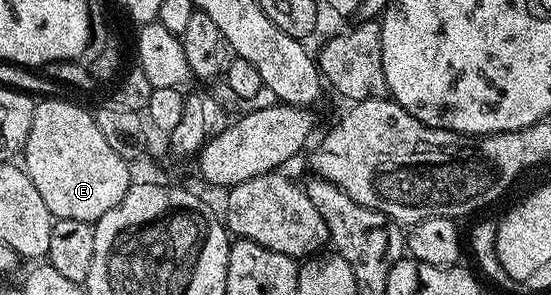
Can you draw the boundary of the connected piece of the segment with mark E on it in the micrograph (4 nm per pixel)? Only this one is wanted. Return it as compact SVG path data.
M44 97L33 106L30 133L22 152L22 166L30 181L34 181L34 189L38 189L52 216L95 224L97 219L110 213L122 197L126 197L130 186L130 163L110 149L91 110L87 111L76 103L67 103L65 99Z

